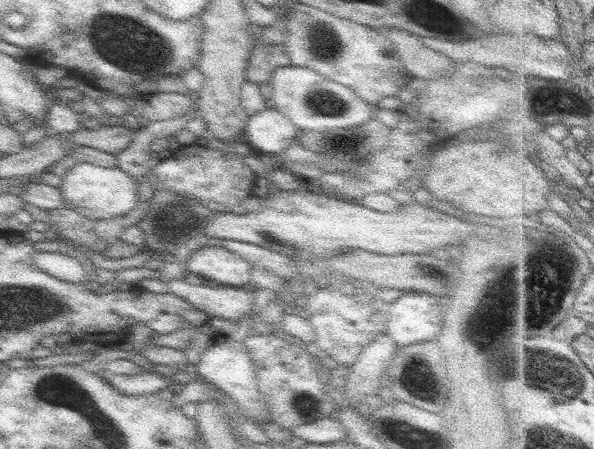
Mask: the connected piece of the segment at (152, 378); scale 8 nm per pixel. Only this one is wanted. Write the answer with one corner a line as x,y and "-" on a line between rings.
99,371
102,373
104,379
115,387
122,395
128,397
139,397
141,395
157,394
165,390
169,385
173,384
172,377
163,377
163,375
155,375
149,371
142,371
142,373
135,373
134,375
119,376
115,373

